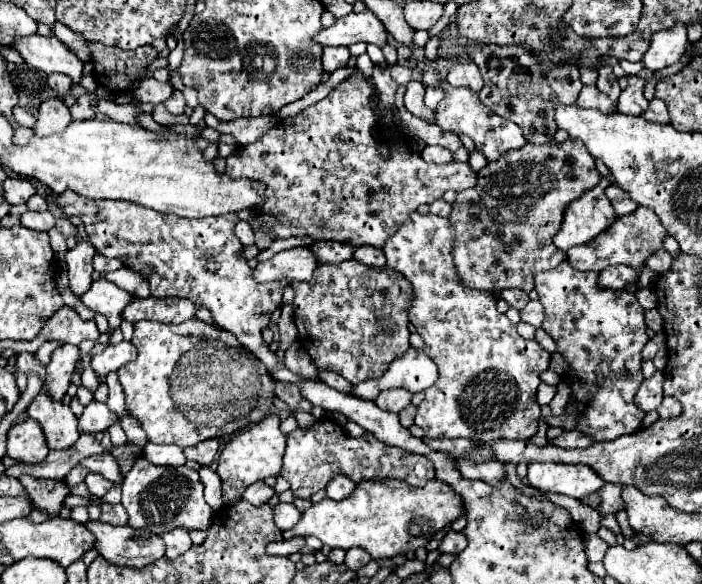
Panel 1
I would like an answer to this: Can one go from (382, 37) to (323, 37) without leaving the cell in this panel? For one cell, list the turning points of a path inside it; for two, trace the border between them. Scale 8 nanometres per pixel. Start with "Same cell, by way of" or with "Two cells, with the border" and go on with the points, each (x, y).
Same cell, by way of (343, 29)

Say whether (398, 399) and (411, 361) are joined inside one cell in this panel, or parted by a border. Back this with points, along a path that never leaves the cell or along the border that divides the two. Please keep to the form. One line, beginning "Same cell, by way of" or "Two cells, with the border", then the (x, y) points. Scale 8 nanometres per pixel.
Two cells, with the border (374, 401), (383, 391), (386, 390), (406, 389), (413, 393)

